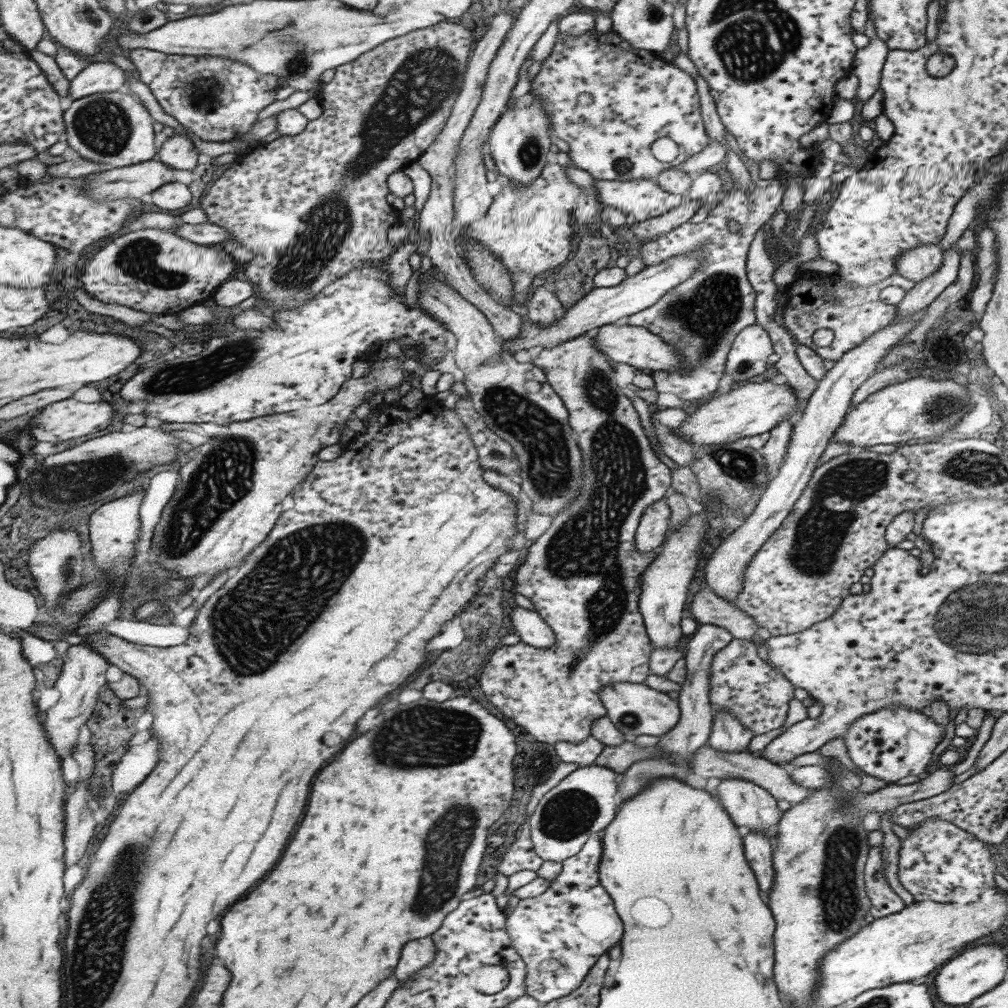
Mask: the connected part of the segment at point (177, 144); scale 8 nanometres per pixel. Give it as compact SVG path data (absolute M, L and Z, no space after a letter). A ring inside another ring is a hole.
M174 133L164 137L156 149L157 161L177 170L192 170L198 152L187 136Z

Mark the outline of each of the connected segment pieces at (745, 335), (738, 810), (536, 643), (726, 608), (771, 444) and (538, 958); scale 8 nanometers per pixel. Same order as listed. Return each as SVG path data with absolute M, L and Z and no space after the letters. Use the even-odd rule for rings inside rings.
M753 324L743 328L735 335L724 362L724 372L730 374L732 387L737 388L765 372L767 356L771 353L770 338L761 326Z
M735 777L720 779L716 789L719 804L736 827L747 826L749 831L767 835L770 842L774 839L781 811L769 792L751 781Z
M522 607L512 608L508 614L511 627L519 640L535 648L552 647L555 642L553 631L535 612Z
M702 589L693 594L689 612L697 624L714 624L725 628L733 639L751 640L759 627L752 616L747 616L733 603L725 602L711 590Z
M788 418L780 420L777 426L774 426L766 433L769 435L764 445L760 448L760 453L762 454L767 472L772 472L773 469L777 469L782 463L792 431L791 423L793 424L793 421Z
M600 833L583 843L577 854L562 860L561 872L539 896L518 900L504 922L511 946L525 964L525 995L544 1004L568 995L585 978L600 954L618 944L622 922L598 881Z

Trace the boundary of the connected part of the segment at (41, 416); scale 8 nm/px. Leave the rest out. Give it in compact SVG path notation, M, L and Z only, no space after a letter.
M65 398L65 400L59 400L59 402L53 402L53 404L47 404L40 413L33 416L33 420L29 422L29 432L33 436L33 440L37 442L57 442L57 440L69 440L69 438L79 438L79 436L85 436L85 434L93 434L101 428L105 428L111 420L111 414L113 410L111 405L105 402L91 402L91 404L85 404L85 402L77 402L73 398Z

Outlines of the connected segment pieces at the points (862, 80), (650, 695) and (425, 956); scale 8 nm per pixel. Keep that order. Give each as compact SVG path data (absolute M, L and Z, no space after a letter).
M871 17L865 21L863 34L868 37L868 44L856 50L849 70L849 74L858 78L854 100L857 105L865 102L879 88L882 64L887 54L891 54L876 35Z
M613 683L600 690L600 701L605 707L607 718L626 741L633 741L639 735L660 737L669 732L679 718L678 701L666 693L655 691L644 683Z
M423 937L406 942L401 949L393 975L397 980L397 987L407 983L416 972L433 960L435 945L429 937Z

